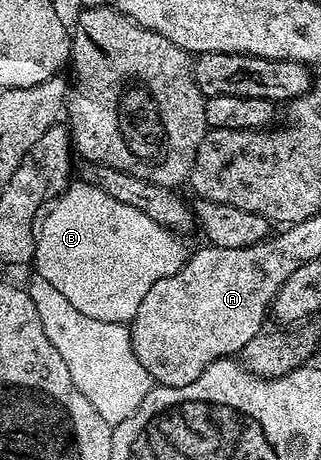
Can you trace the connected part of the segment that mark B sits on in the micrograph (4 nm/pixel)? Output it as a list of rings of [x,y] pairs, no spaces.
[[[75,180],[46,207],[38,223],[33,270],[45,276],[45,280],[49,280],[49,284],[53,284],[53,288],[57,288],[57,292],[61,292],[61,296],[65,296],[65,300],[84,316],[129,324],[137,316],[145,292],[149,292],[157,280],[176,274],[187,261],[189,250],[179,242],[182,242],[180,235],[172,234],[157,224],[157,220],[149,220],[145,212],[121,204],[121,200],[115,200],[109,192],[101,192],[101,188],[93,184]]]

